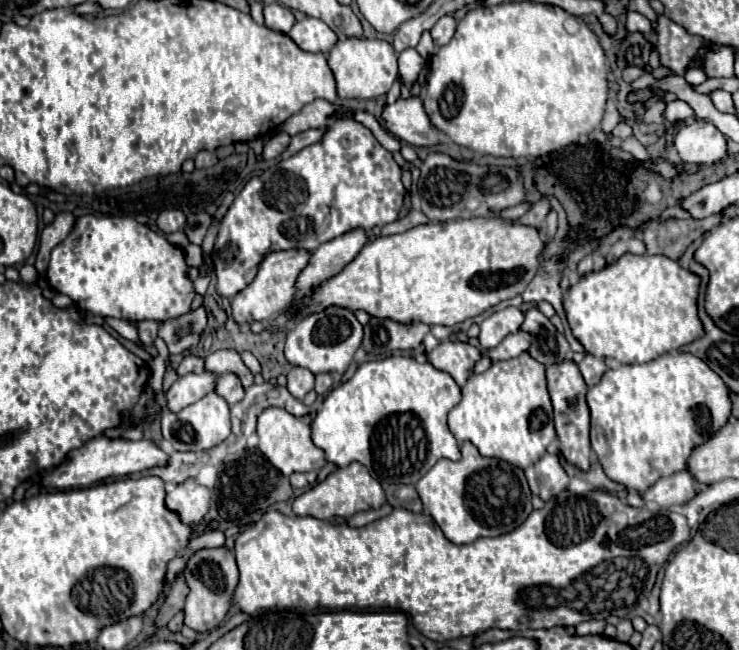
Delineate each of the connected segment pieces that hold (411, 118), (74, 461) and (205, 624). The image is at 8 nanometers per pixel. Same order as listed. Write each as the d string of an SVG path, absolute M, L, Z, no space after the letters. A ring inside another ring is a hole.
M421 97L397 99L393 105L385 105L385 127L401 141L415 147L435 147L441 143L441 131L431 123Z
M97 437L91 439L85 447L71 451L69 459L53 469L51 473L43 473L43 485L59 487L59 489L73 489L73 487L89 487L97 481L103 481L107 477L125 477L131 473L141 473L145 469L153 467L163 467L169 463L169 455L149 439L141 441L127 441L127 439L107 439L107 437Z
M227 545L215 547L215 549L197 549L185 563L183 569L183 577L185 583L189 587L189 595L185 601L185 625L205 633L211 631L215 627L219 627L229 611L229 603L231 603L231 595L233 589L239 581L239 573L237 573L237 563L235 563L235 555L231 553L231 549Z

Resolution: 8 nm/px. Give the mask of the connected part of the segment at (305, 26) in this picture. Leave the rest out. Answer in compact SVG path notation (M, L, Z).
M305 17L297 21L295 27L289 31L289 37L293 37L299 49L311 51L311 53L317 53L317 51L329 53L331 47L337 43L335 31L315 17Z

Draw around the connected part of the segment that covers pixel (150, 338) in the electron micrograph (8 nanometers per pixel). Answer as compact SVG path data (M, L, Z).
M139 321L137 327L139 327L139 339L141 339L143 347L155 347L159 321Z

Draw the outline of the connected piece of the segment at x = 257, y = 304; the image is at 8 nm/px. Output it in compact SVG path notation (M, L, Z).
M289 249L289 251L277 251L267 255L259 265L255 279L231 299L233 319L237 323L253 323L253 321L271 319L275 313L283 311L295 297L295 283L297 283L299 271L307 267L309 259L311 259L311 253L303 249Z

